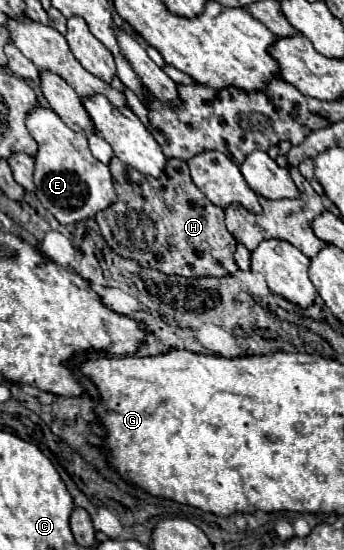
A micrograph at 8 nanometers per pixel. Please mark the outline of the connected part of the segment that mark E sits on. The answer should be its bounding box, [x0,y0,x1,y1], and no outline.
[27,106,117,226]

